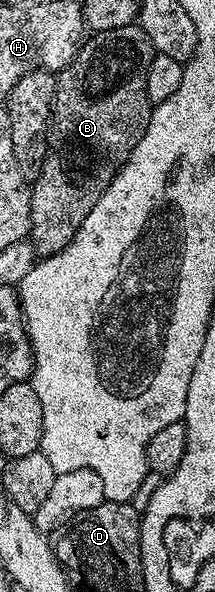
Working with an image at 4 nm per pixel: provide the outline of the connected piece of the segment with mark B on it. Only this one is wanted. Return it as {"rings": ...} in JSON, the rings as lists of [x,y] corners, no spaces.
{"rings":[[[139,23],[127,24],[126,26],[118,26],[118,30],[106,30],[89,35],[81,43],[79,54],[66,67],[60,69],[58,73],[58,99],[52,109],[48,153],[44,159],[44,168],[30,184],[32,194],[30,198],[30,218],[32,219],[30,236],[34,241],[37,257],[52,256],[71,242],[74,234],[78,234],[82,222],[86,222],[86,214],[90,214],[90,210],[94,210],[94,202],[98,202],[98,198],[102,198],[106,186],[110,186],[110,182],[118,174],[118,170],[128,161],[134,146],[138,146],[138,142],[142,142],[142,134],[146,134],[154,107],[146,94],[146,74],[150,70],[153,55],[150,38],[146,38],[146,34],[141,30]]]}

